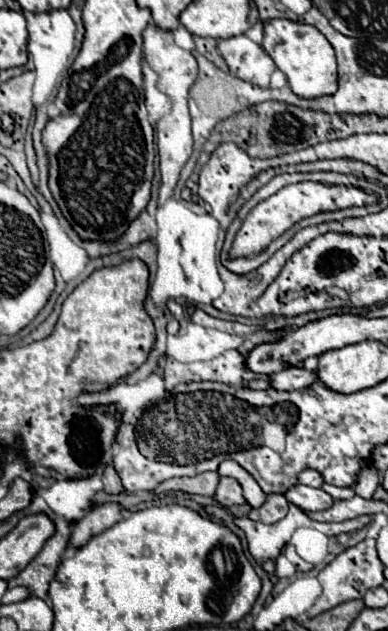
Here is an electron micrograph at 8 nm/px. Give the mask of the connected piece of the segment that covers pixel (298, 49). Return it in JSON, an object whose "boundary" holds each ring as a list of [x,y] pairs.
{"boundary":[[[269,20],[263,24],[263,50],[273,58],[275,66],[287,76],[291,90],[299,98],[321,98],[335,94],[337,90],[337,64],[335,52],[329,40],[313,26],[297,24],[291,20]]]}

